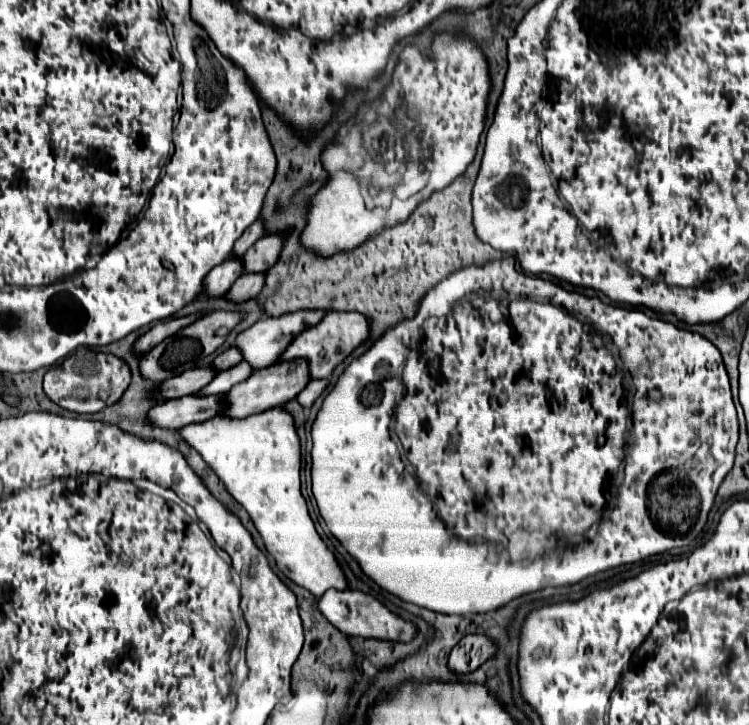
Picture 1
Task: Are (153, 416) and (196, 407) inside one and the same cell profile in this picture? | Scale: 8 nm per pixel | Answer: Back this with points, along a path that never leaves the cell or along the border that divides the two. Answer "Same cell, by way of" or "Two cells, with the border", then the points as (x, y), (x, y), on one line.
Same cell, by way of (175, 407)

